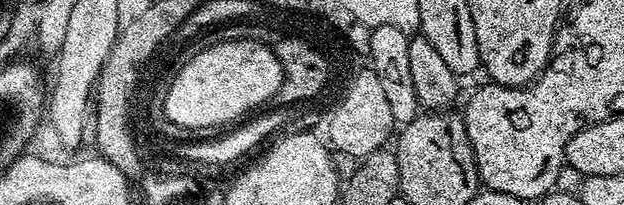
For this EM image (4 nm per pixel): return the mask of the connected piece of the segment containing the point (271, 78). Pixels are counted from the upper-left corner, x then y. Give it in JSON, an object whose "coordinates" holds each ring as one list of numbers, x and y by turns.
{"coordinates":[[223,39,191,66,184,67,183,72,175,75,167,91,166,115,178,129,212,127,217,130,221,125,229,126,261,110,265,101,273,102,276,91,280,91,281,82,280,59,271,46,254,41]]}

